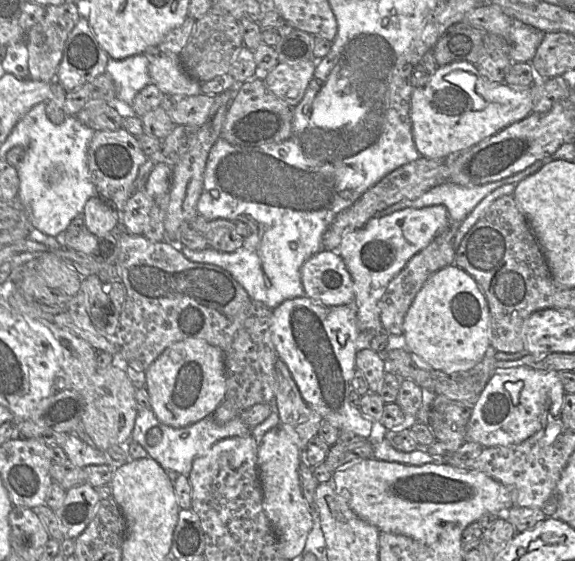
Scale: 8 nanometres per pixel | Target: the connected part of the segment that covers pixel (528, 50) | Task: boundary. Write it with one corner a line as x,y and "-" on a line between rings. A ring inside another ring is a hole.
515,21
510,32
511,52
509,57
513,62
531,62
542,42
544,33
540,30

